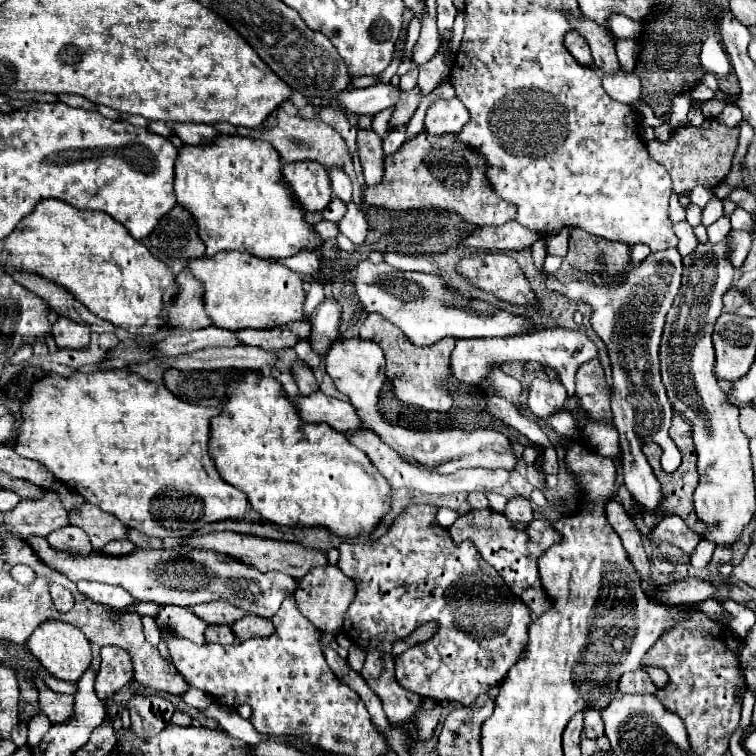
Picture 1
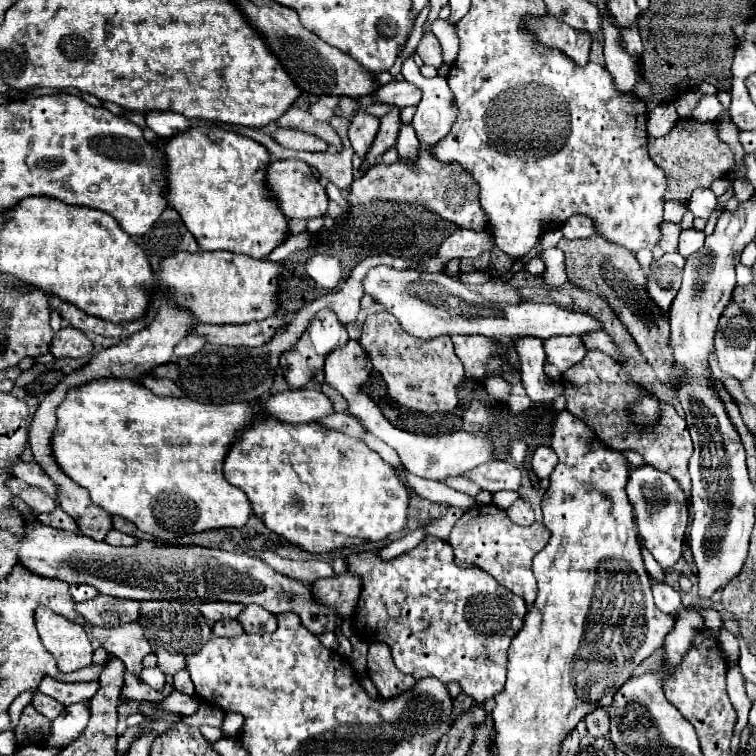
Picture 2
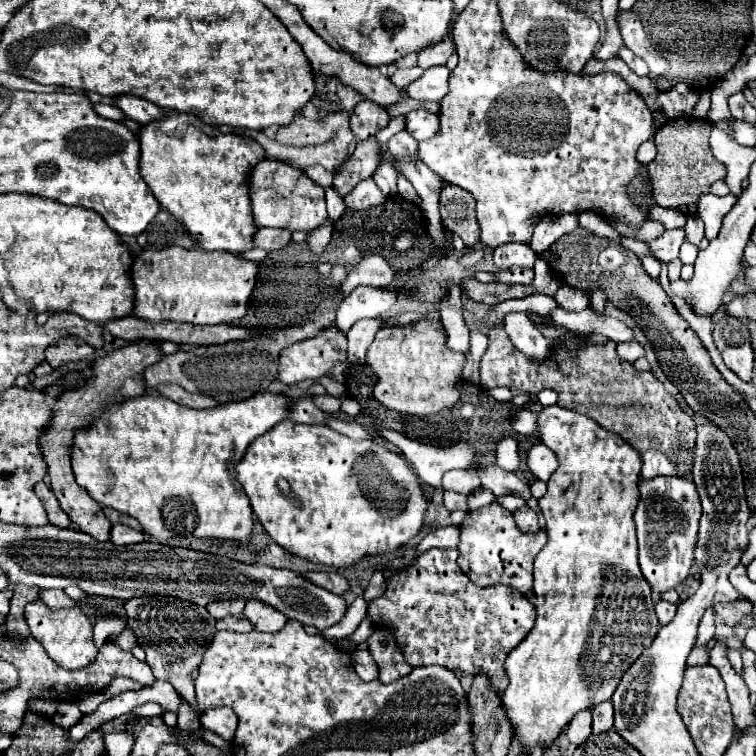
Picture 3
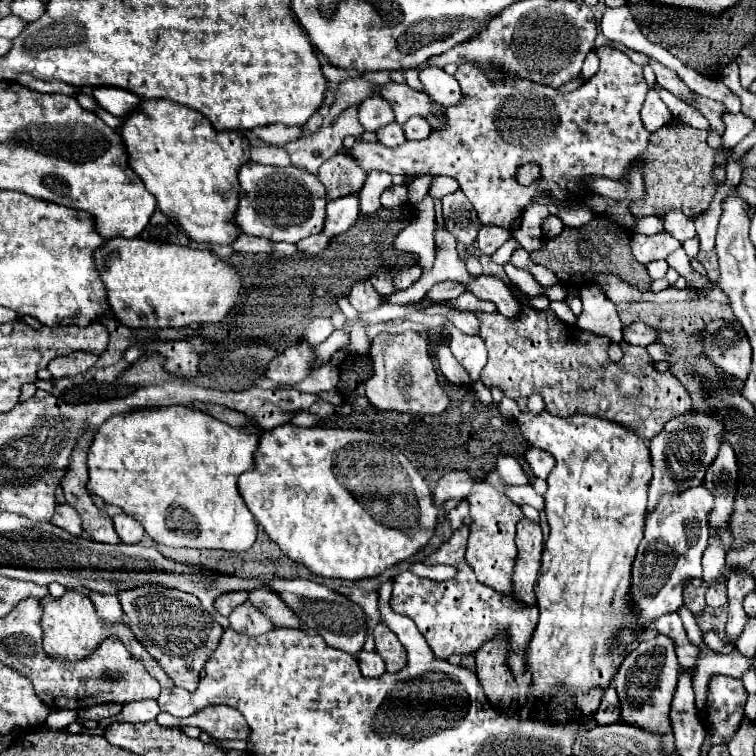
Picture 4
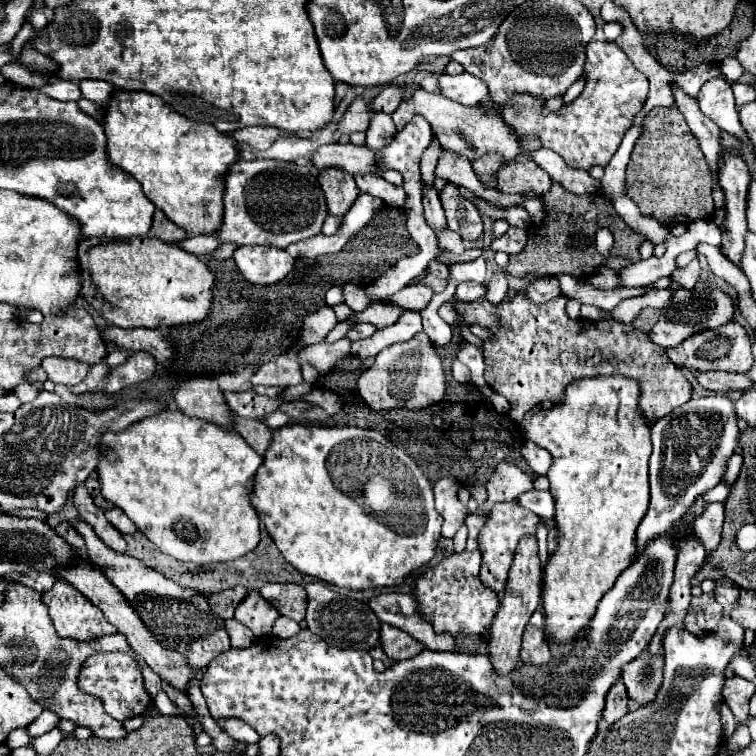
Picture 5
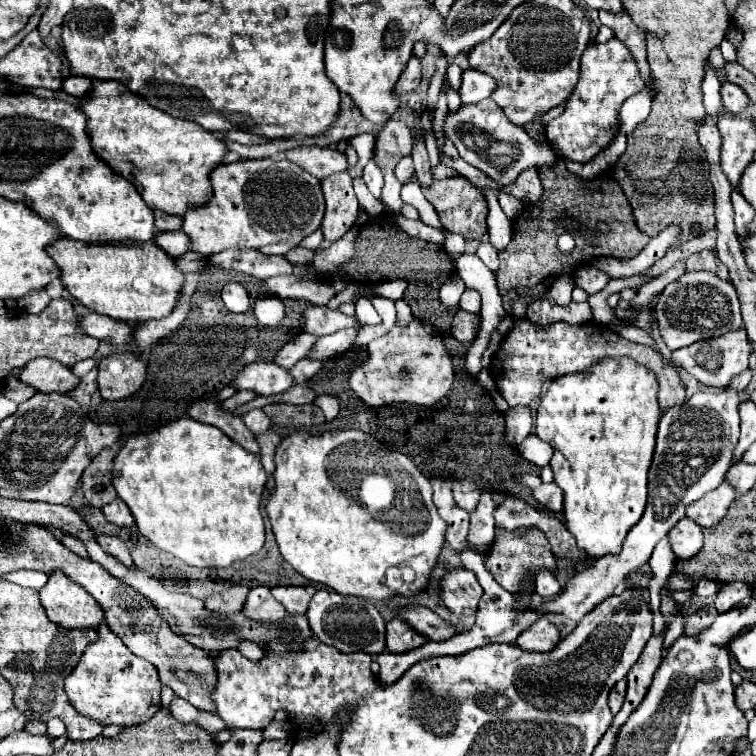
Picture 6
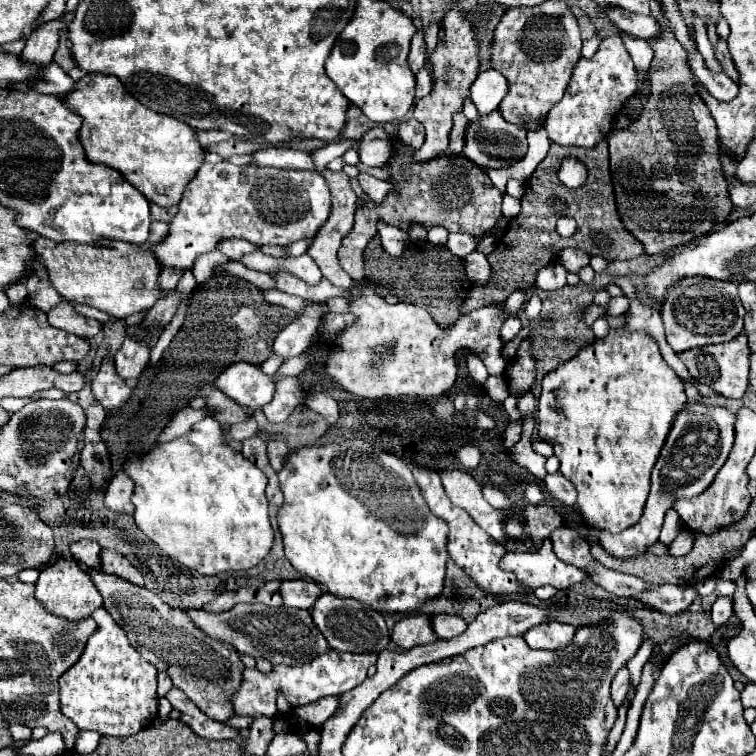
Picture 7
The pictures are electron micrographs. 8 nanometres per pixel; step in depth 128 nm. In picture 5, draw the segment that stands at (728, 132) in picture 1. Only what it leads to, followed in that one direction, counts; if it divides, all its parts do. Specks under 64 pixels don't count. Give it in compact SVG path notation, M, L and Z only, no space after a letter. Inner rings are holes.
M660 106L644 116L642 136L636 140L626 168L626 192L640 208L642 216L656 218L664 226L712 218L712 174L696 136L690 132L676 106Z

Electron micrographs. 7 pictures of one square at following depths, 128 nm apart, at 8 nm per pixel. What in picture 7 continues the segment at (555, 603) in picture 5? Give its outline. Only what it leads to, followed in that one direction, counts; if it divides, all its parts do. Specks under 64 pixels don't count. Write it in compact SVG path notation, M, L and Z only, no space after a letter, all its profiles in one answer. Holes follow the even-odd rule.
M626 314L606 319L609 323L606 338L580 348L576 356L542 378L536 416L538 436L554 446L554 454L560 458L560 472L578 490L576 506L582 518L594 530L602 528L618 534L640 520L650 492L650 472L660 456L668 428L676 420L676 412L684 410L688 398L684 394L684 382L664 362L658 342L648 332L626 330Z

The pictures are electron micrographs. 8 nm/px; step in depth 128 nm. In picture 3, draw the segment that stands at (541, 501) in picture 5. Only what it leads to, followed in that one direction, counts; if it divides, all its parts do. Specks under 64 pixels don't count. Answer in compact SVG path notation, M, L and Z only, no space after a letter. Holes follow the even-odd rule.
M488 466L488 468L480 468L478 470L478 478L482 482L484 488L488 488L494 496L520 496L524 500L532 498L528 484L514 472L506 472L498 466Z

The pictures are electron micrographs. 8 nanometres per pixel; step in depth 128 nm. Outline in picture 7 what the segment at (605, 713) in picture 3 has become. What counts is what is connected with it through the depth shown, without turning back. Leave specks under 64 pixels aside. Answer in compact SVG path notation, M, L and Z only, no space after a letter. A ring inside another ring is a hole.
M620 668L620 672L612 680L612 700L616 706L620 706L628 694L630 688L630 674L626 668Z

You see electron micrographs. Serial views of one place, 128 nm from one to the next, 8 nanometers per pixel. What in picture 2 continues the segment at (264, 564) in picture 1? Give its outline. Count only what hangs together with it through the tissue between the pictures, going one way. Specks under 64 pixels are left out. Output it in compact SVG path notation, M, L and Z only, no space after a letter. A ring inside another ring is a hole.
M264 550L264 552L250 552L252 556L268 562L274 570L284 572L286 576L292 576L296 580L304 580L306 584L314 584L320 578L330 578L334 576L334 570L328 562L320 562L320 560L306 560L306 562L292 562L286 560L282 556L278 556L276 552Z

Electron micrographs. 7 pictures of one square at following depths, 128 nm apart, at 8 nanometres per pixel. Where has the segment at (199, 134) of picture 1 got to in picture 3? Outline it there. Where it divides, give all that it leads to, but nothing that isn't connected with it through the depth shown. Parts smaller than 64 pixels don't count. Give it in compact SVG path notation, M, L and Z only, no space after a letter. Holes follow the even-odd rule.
M118 96L116 100L112 100L112 104L116 108L120 108L126 118L130 118L130 120L134 120L138 124L148 124L152 120L162 118L162 114L164 114L162 108L154 106L148 100L140 100L136 96Z

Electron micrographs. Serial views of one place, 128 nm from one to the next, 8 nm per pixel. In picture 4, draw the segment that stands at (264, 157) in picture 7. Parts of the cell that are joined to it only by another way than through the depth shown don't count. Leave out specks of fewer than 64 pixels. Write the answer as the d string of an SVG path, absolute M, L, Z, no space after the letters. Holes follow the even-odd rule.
M610 46L596 48L594 52L600 58L598 72L586 84L582 84L578 90L570 94L558 94L558 90L554 88L520 78L506 78L500 82L492 82L488 74L482 72L480 68L472 64L460 64L454 78L460 82L464 90L464 100L456 106L446 108L448 114L444 128L434 130L426 140L404 142L394 148L388 148L380 142L370 144L364 140L356 140L352 148L344 148L342 152L352 156L356 162L360 162L360 168L364 168L364 172L380 170L380 172L400 174L410 178L418 178L424 174L452 176L460 182L462 192L474 204L482 224L494 224L512 232L510 222L520 216L520 212L530 204L534 196L550 194L556 200L564 200L566 194L574 194L576 190L584 188L582 176L620 178L626 174L630 162L636 156L640 156L648 146L650 134L646 132L640 120L640 108L648 92L642 66L636 66L624 52ZM526 162L540 164L544 176L538 184L528 188L520 186L514 180L518 166Z

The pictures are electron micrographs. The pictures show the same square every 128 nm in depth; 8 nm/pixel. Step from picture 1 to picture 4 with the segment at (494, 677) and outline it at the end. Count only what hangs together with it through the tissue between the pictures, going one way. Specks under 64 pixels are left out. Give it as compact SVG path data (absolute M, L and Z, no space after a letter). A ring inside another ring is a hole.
M460 526L446 544L442 544L438 550L426 556L428 566L434 564L454 566L458 574L450 580L436 582L436 580L420 578L412 572L402 572L394 580L394 598L390 606L394 612L414 620L414 624L418 626L418 630L434 650L436 658L450 658L452 654L476 652L484 642L492 640L496 632L506 630L510 634L510 644L512 644L512 654L508 658L508 664L514 676L520 676L526 672L524 656L528 650L528 640L532 638L532 632L538 624L538 608L522 606L512 596L498 594L496 590L480 584L470 564L464 560L466 544L468 544L468 526Z

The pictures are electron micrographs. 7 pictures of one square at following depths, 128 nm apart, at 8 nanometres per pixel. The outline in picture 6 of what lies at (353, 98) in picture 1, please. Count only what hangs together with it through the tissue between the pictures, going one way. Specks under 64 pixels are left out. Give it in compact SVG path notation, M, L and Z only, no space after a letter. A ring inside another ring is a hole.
M466 70L462 74L462 88L460 88L460 100L464 104L478 104L484 98L490 98L496 90L496 80L484 72L478 70Z

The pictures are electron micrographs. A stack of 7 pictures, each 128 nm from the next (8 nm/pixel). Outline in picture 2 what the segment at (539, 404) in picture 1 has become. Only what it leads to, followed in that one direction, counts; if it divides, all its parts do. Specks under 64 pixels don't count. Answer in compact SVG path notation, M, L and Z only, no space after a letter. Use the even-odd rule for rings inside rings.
M520 338L512 340L514 348L518 352L520 360L520 378L526 388L526 394L530 396L532 402L552 402L562 394L560 384L550 384L544 374L544 362L546 362L546 352L544 352L544 340L540 338Z

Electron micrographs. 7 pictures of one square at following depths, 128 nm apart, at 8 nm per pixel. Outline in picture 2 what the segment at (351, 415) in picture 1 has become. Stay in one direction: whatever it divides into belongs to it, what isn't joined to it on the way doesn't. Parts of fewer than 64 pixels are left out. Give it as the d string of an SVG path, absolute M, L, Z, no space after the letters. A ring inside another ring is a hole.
M110 378L94 380L72 388L66 400L58 406L58 426L52 438L54 458L62 472L76 484L90 492L96 506L108 514L118 514L136 524L142 532L148 532L160 540L174 540L184 534L218 530L218 528L242 528L250 516L248 496L228 484L222 472L226 454L238 436L248 430L258 416L272 416L280 422L302 424L314 422L332 414L332 402L320 390L286 390L248 404L202 404L188 398L160 398L132 380Z

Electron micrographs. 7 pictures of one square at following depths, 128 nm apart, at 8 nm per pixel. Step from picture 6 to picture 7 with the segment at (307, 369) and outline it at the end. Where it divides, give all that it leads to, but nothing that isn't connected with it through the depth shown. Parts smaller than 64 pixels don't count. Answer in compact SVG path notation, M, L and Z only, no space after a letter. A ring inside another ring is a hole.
M282 378L276 384L276 396L272 398L270 404L266 404L262 408L266 418L272 423L281 423L287 420L290 412L304 403L305 394L303 391L298 378Z

